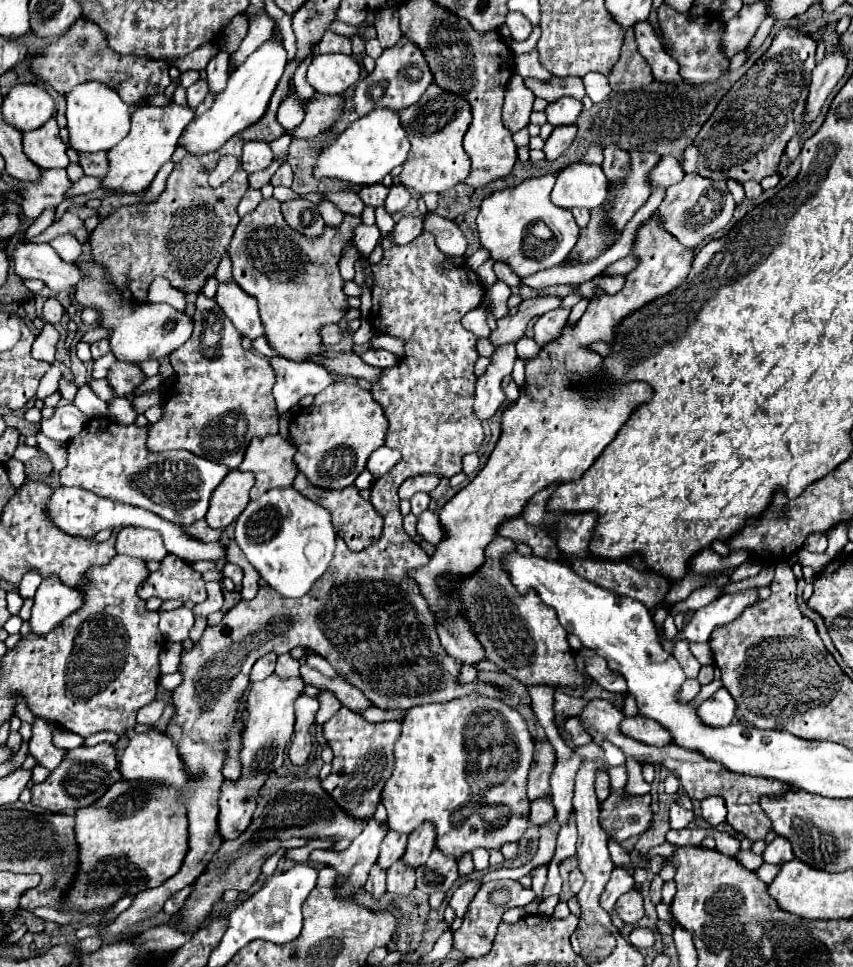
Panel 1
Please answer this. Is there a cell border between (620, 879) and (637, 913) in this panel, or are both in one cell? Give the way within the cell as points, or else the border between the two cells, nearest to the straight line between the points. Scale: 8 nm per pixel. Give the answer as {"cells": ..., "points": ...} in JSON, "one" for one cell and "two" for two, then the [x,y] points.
{"cells":"two","points":[[624,925],[623,920],[619,918],[619,915],[616,911],[617,900],[623,894],[626,894],[627,892],[630,892],[631,890],[637,888]]}

